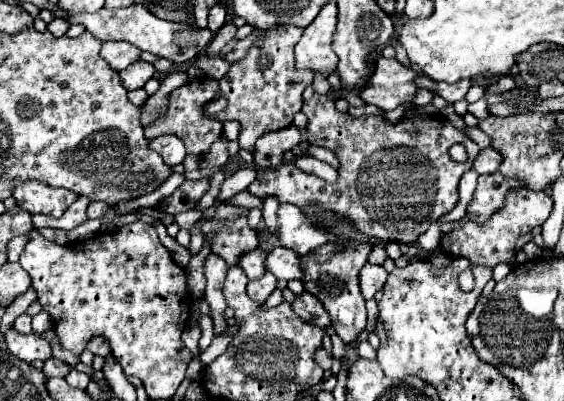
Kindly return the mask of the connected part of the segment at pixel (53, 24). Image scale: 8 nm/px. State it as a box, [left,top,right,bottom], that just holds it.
[48,16,72,36]

